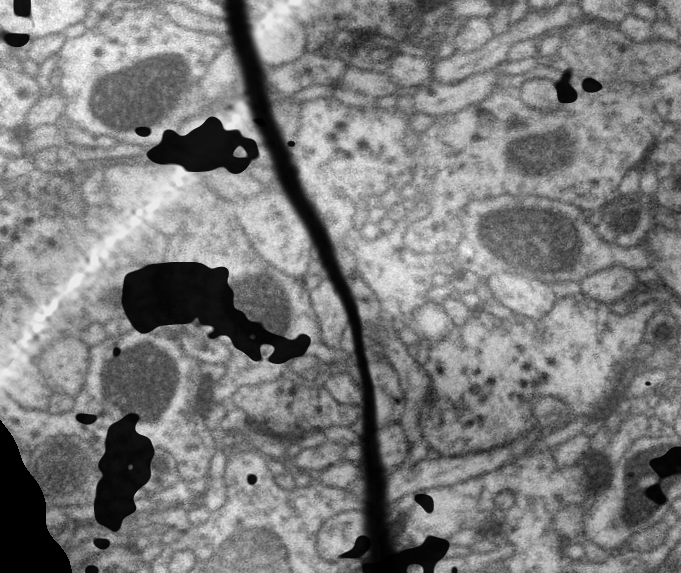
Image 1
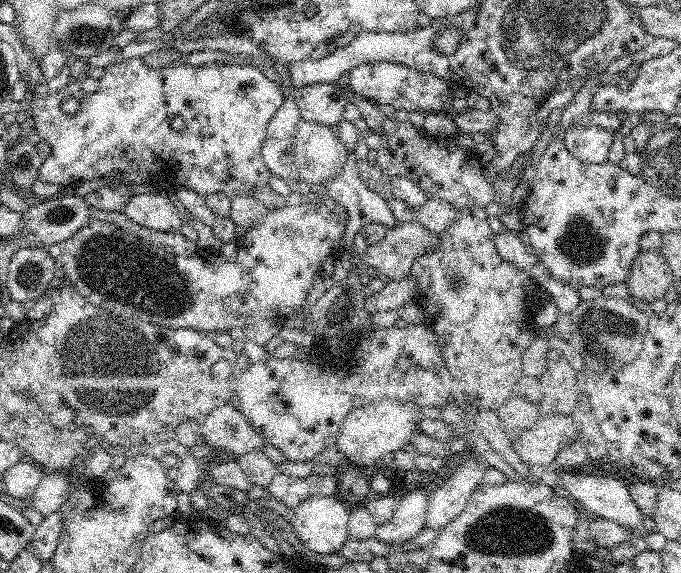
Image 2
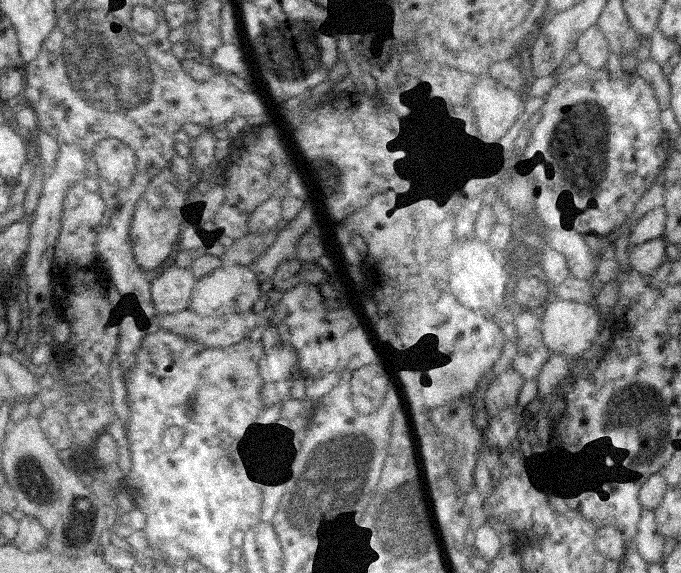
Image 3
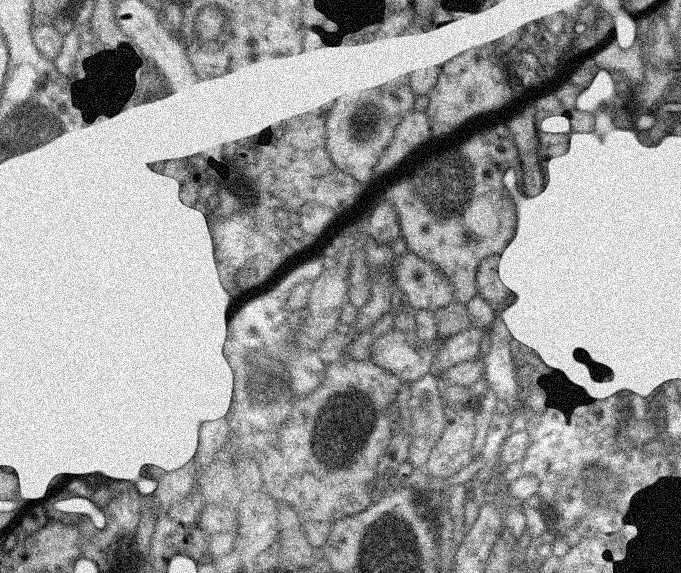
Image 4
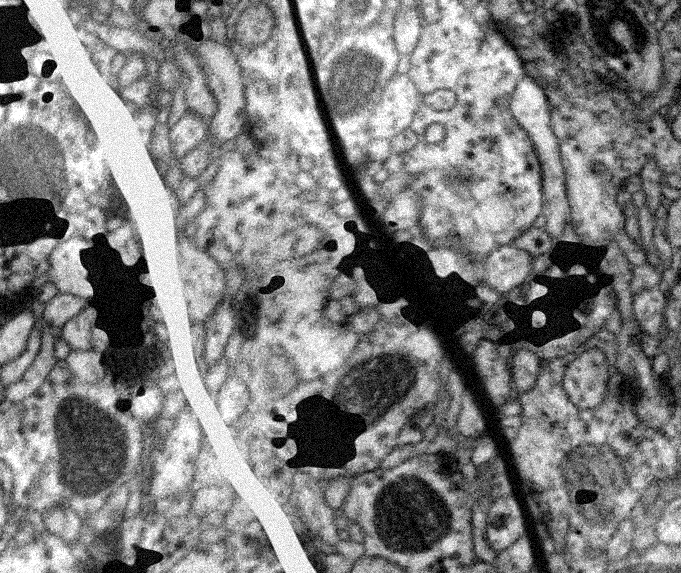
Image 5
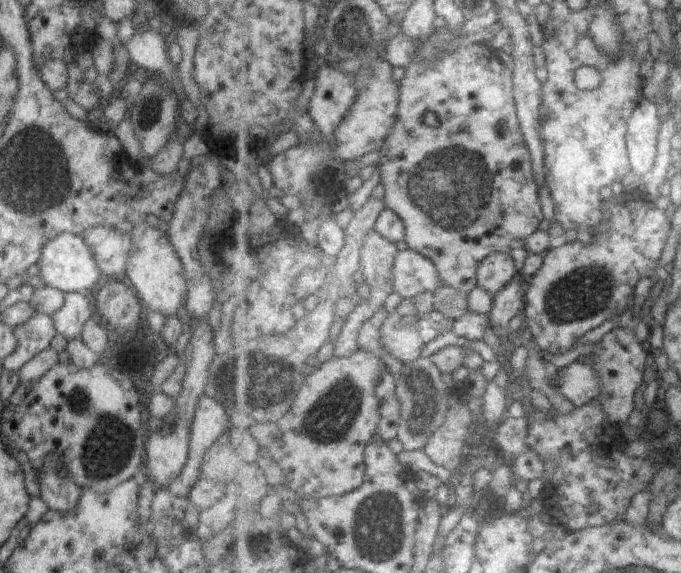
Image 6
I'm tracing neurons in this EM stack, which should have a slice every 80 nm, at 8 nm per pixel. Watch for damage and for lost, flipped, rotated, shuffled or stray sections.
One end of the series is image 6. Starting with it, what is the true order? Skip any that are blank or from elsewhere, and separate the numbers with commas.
6, 4, 5, 1, 3, 2

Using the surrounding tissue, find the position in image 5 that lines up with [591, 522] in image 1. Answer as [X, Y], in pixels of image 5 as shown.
[644, 97]

